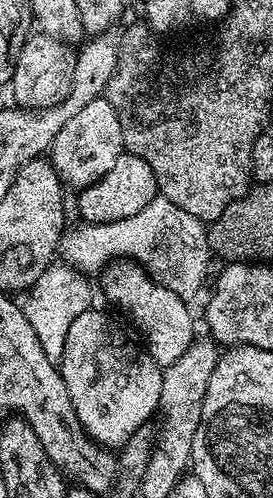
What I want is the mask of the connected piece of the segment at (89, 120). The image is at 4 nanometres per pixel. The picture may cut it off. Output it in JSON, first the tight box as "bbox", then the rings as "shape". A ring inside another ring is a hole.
{"bbox":[48,96,123,188],"shape":[[[103,96],[92,100],[92,104],[84,104],[84,108],[80,108],[80,112],[76,112],[76,116],[72,116],[64,128],[60,128],[56,140],[50,145],[48,157],[67,187],[81,188],[100,180],[100,176],[104,176],[104,172],[108,172],[123,153],[116,108],[112,108],[112,104],[108,104]]]}

